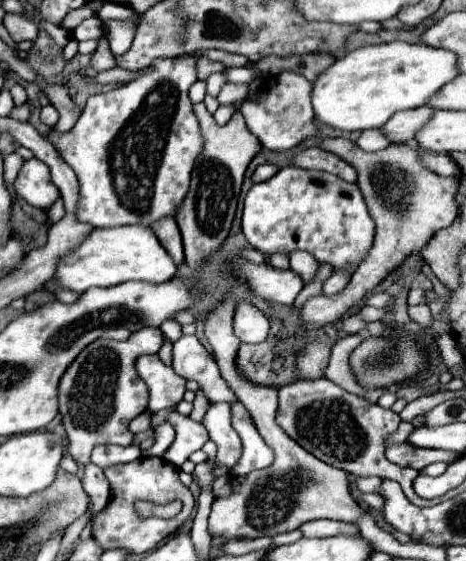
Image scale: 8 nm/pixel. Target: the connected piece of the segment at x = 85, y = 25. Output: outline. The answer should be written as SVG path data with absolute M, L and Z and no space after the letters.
M89 17L85 19L79 27L73 29L73 37L77 41L85 41L85 39L97 39L103 35L103 29L101 29L101 21L99 17Z

